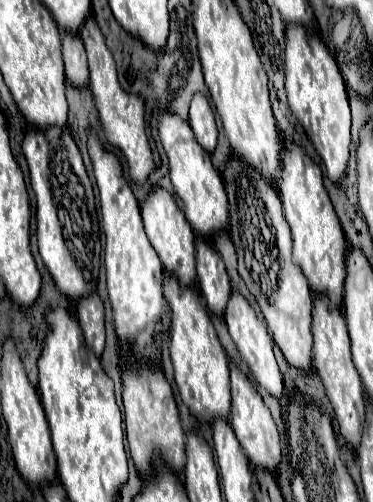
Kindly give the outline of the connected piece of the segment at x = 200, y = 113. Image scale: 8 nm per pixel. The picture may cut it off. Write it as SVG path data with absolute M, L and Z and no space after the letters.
M195 94L189 108L189 124L195 132L195 140L207 152L213 152L217 146L217 124L213 110L203 94Z

